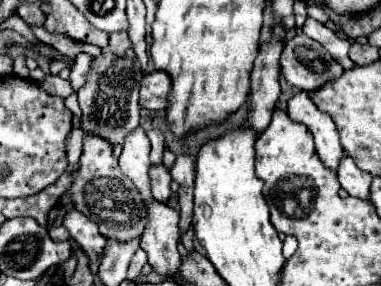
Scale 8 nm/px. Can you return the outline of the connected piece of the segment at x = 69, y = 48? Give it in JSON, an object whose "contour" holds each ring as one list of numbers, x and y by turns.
{"contour":[[32,27,37,39,47,45,54,47,60,54,65,57,75,59,79,53,88,53,93,57,97,57,101,53,101,48,91,44,79,44,71,37,49,33,42,27]]}

